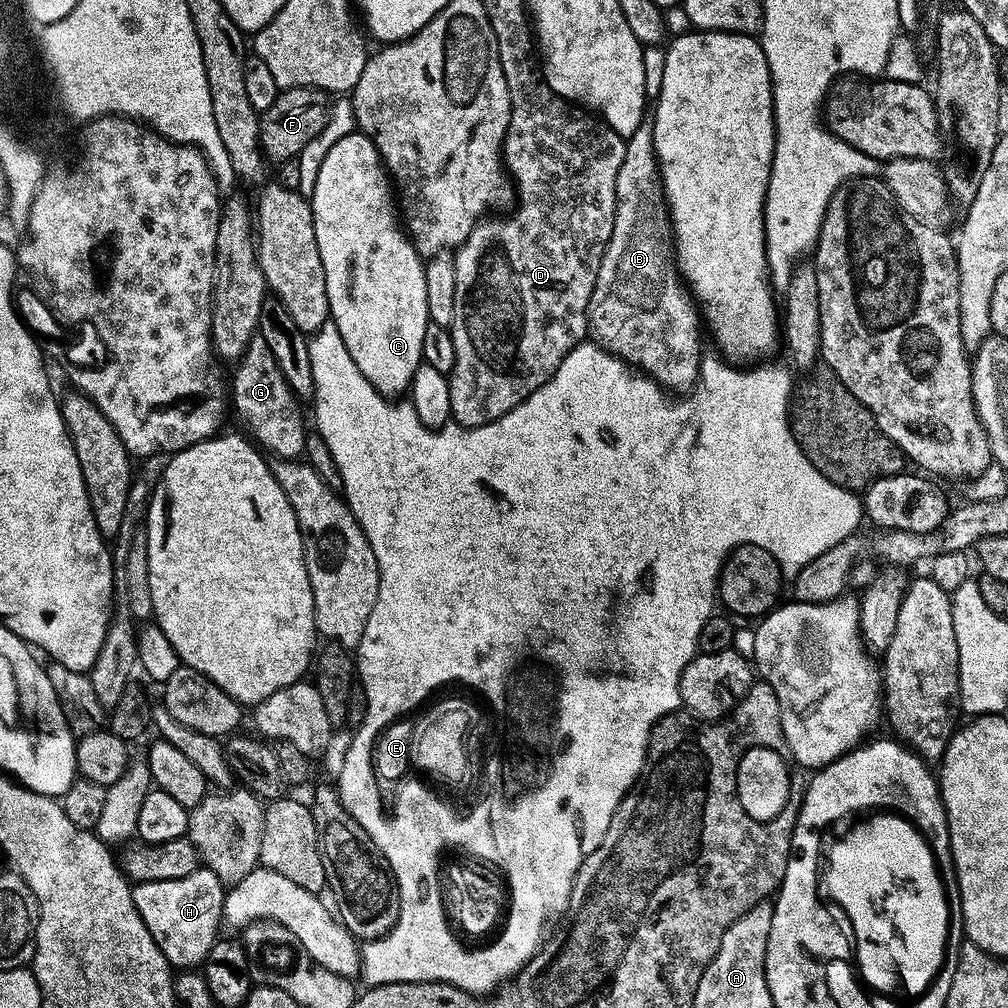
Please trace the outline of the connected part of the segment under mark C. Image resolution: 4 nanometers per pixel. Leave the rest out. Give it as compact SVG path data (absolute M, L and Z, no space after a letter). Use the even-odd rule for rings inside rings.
M359 130L351 132L349 136L342 138L342 142L338 142L338 146L334 146L334 150L330 150L330 154L326 154L322 162L322 170L318 170L316 188L310 194L310 203L314 214L314 226L318 234L318 250L322 254L322 266L326 266L326 290L332 307L331 323L334 328L336 324L335 331L342 338L342 342L346 342L346 350L350 350L350 358L354 358L358 370L362 370L362 374L376 387L376 391L389 398L403 397L400 395L403 392L405 395L411 389L414 374L418 374L420 365L424 363L424 343L426 342L426 330L430 323L426 298L426 264L416 247L413 246L407 231L402 227L402 220L398 215L398 204L394 199L393 181L385 169L384 160L380 157L375 142L370 137Z

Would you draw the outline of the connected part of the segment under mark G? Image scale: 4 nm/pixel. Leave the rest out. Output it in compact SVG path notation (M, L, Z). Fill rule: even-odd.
M260 334L250 342L244 352L243 360L239 361L236 372L236 400L234 396L234 412L244 419L249 428L251 439L265 453L280 456L281 461L296 462L306 452L306 431L304 432L304 412L301 401L297 399L288 385L274 351Z

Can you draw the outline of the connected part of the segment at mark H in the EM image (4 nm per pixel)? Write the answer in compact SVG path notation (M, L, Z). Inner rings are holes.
M201 870L182 878L182 882L150 882L137 884L132 897L146 922L146 930L158 942L162 954L176 970L196 970L208 959L217 940L221 939L224 921L226 886L218 874ZM184 968L184 969L180 969Z

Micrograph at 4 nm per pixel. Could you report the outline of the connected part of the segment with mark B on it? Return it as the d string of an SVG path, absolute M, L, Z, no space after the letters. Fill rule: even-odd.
M644 123L626 140L628 153L626 154L626 162L622 162L622 170L618 170L618 182L616 189L618 190L618 202L616 203L616 221L614 222L614 234L608 243L606 254L602 258L602 270L598 270L598 282L594 286L594 294L590 298L590 310L588 311L588 330L591 339L600 348L605 348L607 352L611 352L613 356L620 357L625 364L633 369L639 370L641 373L647 374L652 378L660 378L664 372L664 367L669 364L670 367L676 368L679 364L684 364L688 360L688 368L692 374L699 373L702 363L702 355L700 356L700 320L702 324L702 316L696 313L698 309L697 301L694 299L693 293L686 287L685 281L682 279L682 273L676 262L676 249L674 247L672 226L668 214L668 206L664 198L664 190L660 179L660 164L656 160L656 147L654 146L654 134L652 133L652 124Z

